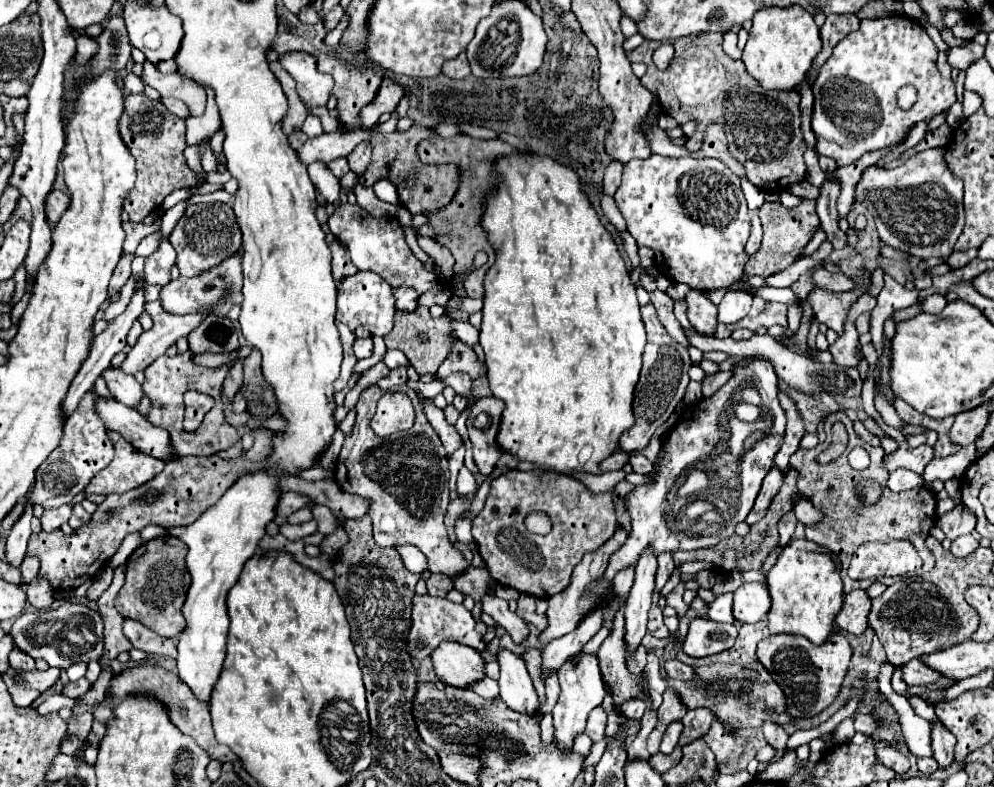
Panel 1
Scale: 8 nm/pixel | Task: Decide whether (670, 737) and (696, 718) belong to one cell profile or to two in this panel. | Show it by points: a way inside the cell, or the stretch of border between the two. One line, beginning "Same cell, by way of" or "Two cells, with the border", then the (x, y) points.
Two cells, with the border (678, 744), (679, 739), (681, 738), (681, 733), (684, 729), (684, 725), (683, 723), (681, 723), (681, 720)

